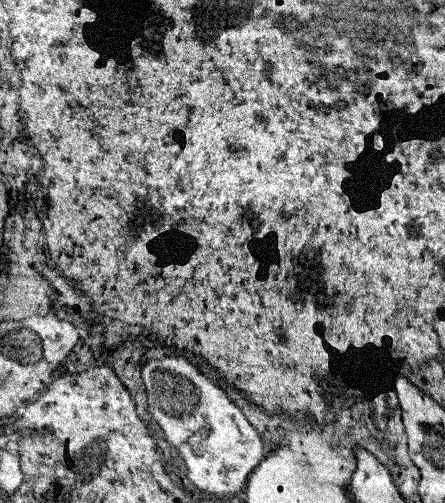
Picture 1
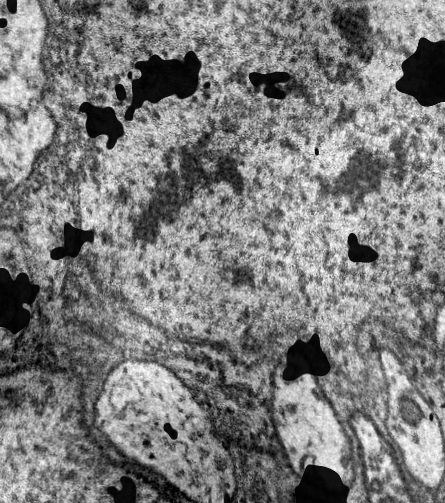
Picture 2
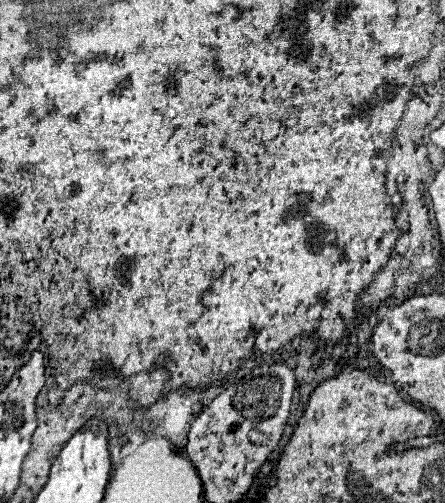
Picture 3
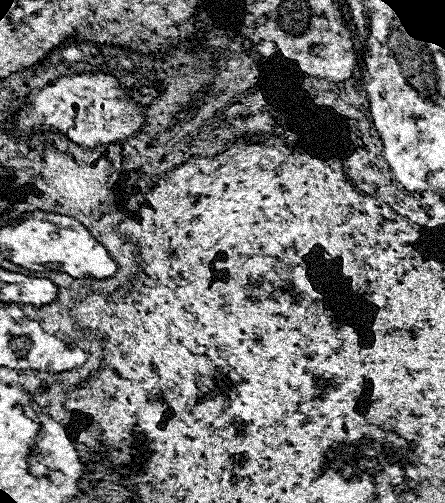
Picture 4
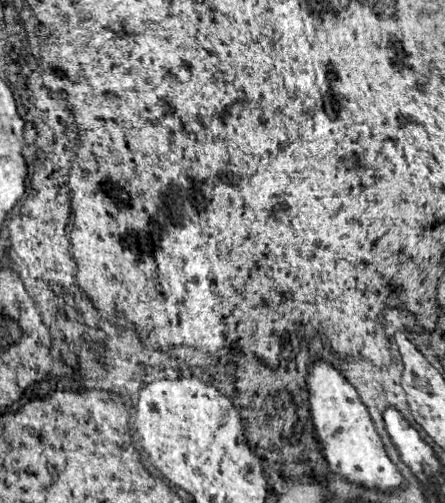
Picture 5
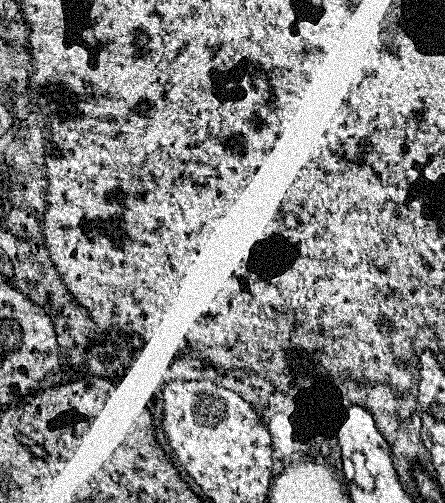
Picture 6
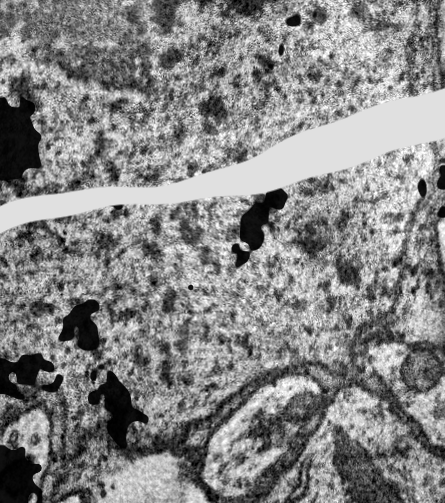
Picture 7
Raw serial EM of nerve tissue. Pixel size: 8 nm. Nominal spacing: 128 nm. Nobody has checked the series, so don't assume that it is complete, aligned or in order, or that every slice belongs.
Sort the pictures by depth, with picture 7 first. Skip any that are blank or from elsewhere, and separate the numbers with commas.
7, 1, 3, 6, 5, 2, 4

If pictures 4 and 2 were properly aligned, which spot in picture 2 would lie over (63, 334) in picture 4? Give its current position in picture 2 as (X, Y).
(373, 366)

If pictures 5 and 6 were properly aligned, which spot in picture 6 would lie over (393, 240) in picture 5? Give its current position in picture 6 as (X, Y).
(400, 247)

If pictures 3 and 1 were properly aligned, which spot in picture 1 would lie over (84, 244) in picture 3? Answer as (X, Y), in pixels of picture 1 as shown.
(355, 240)

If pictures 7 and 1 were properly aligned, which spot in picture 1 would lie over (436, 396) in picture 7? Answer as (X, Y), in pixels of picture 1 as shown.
(12, 374)

